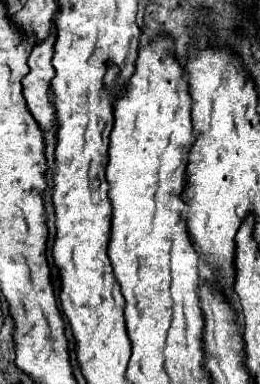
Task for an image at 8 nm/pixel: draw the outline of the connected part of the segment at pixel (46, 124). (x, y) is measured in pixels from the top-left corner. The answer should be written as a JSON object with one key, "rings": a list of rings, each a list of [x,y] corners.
{"rings":[[[54,28],[48,40],[32,48],[32,54],[28,58],[30,72],[22,80],[28,110],[32,112],[34,120],[40,124],[44,132],[48,132],[54,124],[54,104],[50,96],[50,80],[54,78],[54,68],[50,62],[52,46],[54,46]]]}

